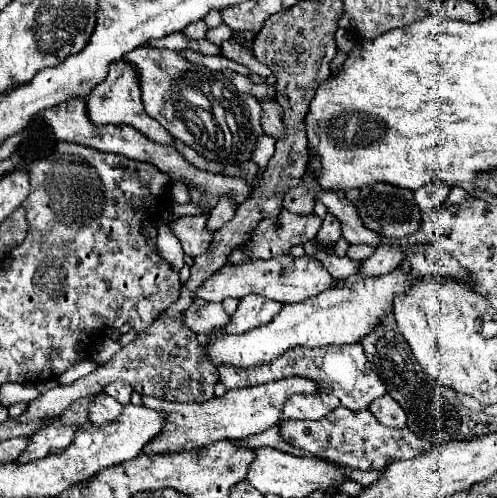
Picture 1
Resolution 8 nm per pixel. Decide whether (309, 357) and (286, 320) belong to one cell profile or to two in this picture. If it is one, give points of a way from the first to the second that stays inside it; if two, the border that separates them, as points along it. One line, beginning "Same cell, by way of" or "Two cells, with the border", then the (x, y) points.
Two cells, with the border (251, 367), (272, 363), (272, 360), (284, 355), (286, 352), (292, 351), (292, 348), (295, 347), (343, 346), (361, 341)

